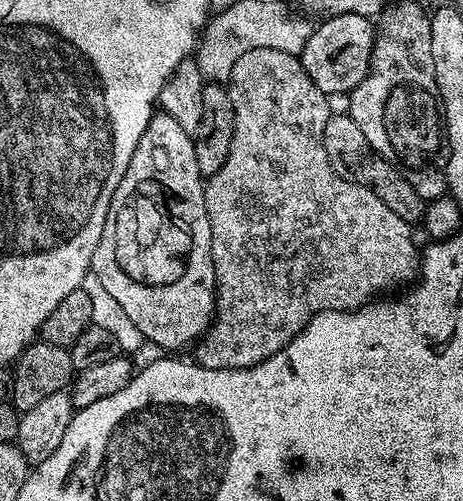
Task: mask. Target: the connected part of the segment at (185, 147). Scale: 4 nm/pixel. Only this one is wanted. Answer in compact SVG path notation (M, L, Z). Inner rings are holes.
M157 111L149 119L149 127L145 127L145 135L137 143L137 151L133 151L133 159L129 159L129 167L125 167L125 175L121 175L121 183L117 183L117 191L113 191L113 199L109 203L109 215L105 219L105 231L101 231L101 240L97 243L97 251L93 251L91 272L101 279L102 286L109 291L109 295L117 299L117 304L129 315L134 327L140 331L144 342L152 343L159 351L179 351L194 346L199 338L207 332L215 315L215 268L211 258L211 228L209 215L205 207L205 179L199 173L195 158L195 142L192 134L187 133L173 115Z

